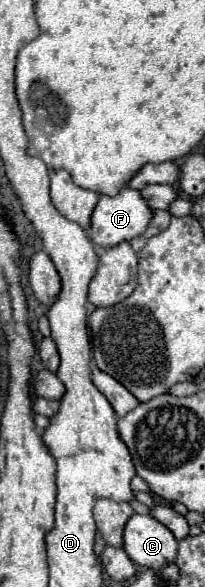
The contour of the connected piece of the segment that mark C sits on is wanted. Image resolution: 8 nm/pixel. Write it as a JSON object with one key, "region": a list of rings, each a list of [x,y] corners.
{"region":[[[133,515],[125,525],[125,551],[135,565],[161,571],[175,561],[177,539],[151,515]]]}

